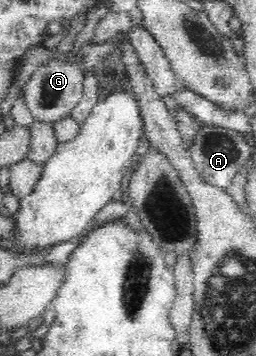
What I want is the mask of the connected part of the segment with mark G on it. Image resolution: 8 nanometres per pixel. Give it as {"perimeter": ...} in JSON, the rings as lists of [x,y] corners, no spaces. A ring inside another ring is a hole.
{"perimeter":[[[54,40],[50,45],[43,45],[50,49],[50,60],[46,64],[40,64],[32,74],[30,79],[20,89],[20,98],[24,100],[26,108],[33,114],[34,119],[40,119],[48,122],[71,117],[73,108],[78,106],[81,98],[84,96],[84,73],[78,64],[71,59],[64,58],[64,54],[56,47]]]}

